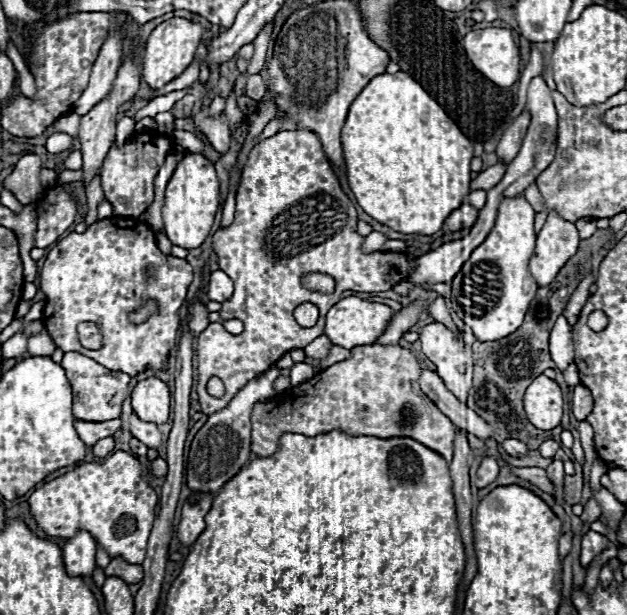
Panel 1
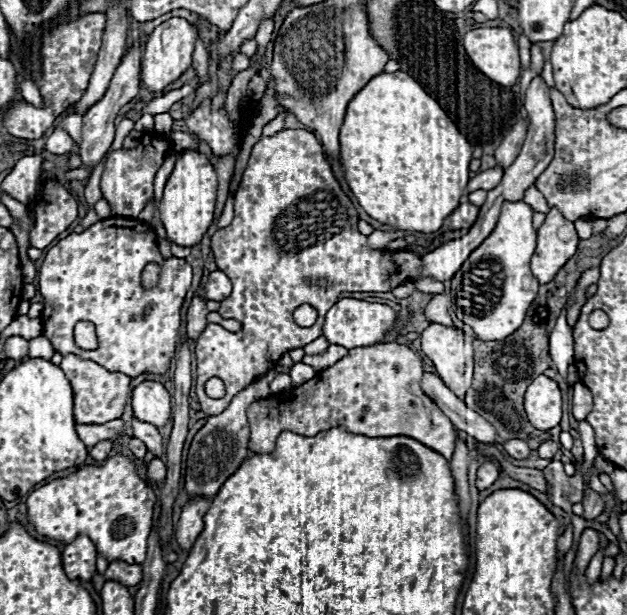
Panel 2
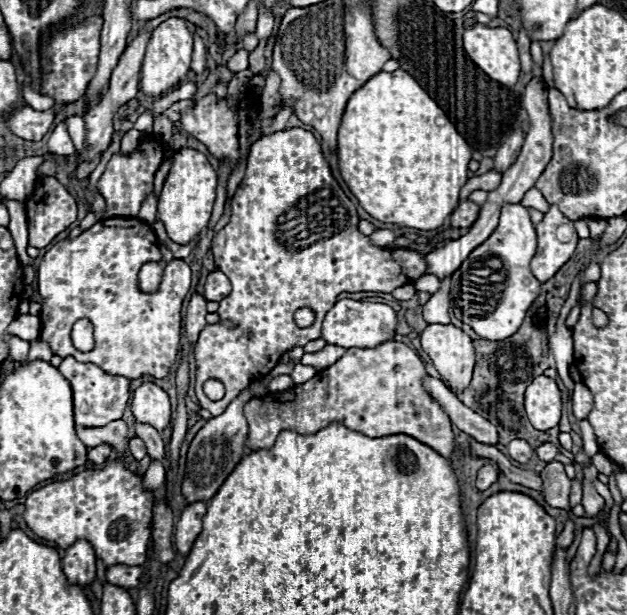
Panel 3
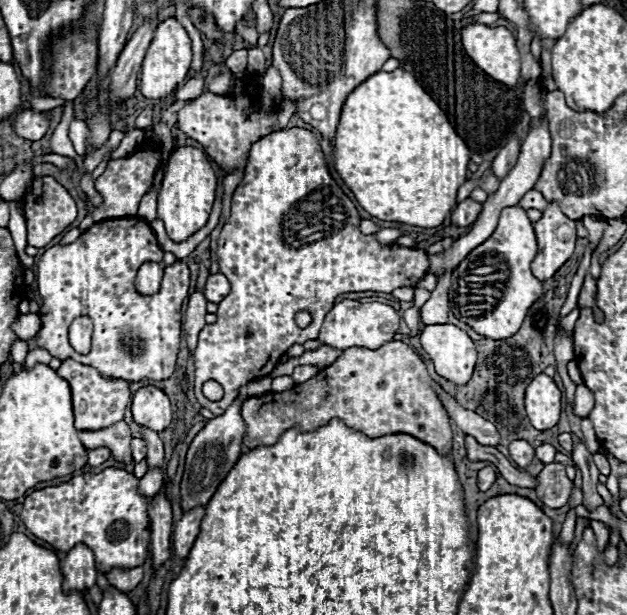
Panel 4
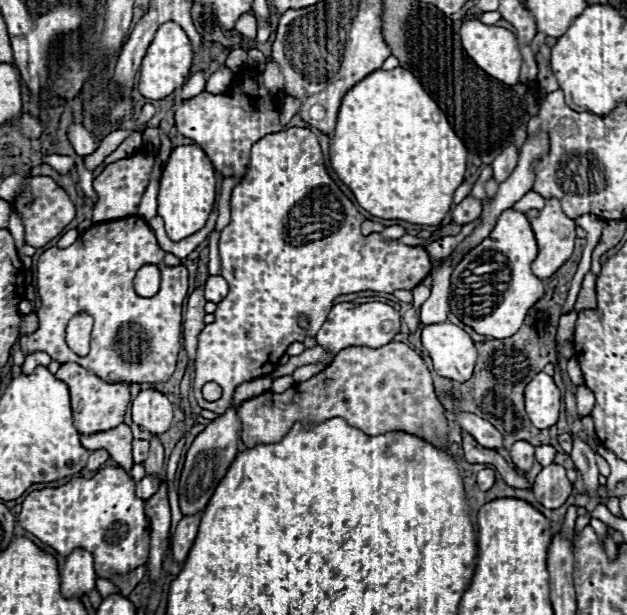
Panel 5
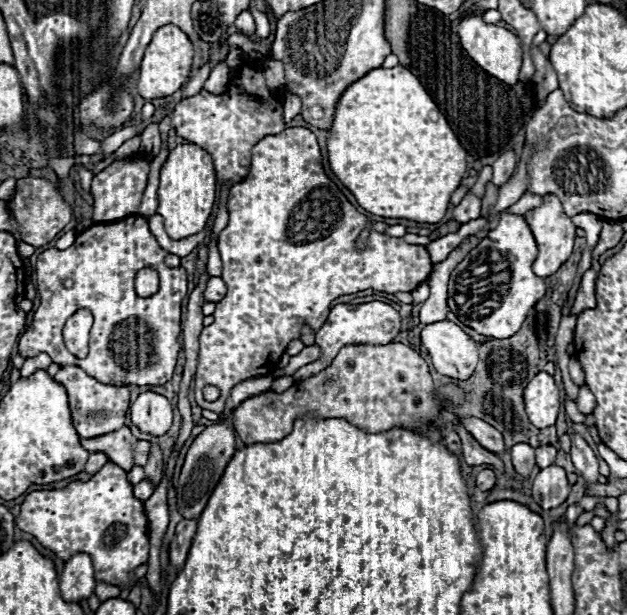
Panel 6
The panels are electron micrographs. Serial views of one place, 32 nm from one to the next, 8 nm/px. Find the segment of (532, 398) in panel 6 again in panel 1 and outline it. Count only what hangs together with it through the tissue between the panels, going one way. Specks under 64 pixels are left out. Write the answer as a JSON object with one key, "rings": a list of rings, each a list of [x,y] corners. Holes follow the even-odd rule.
{"rings":[[[540,374],[526,390],[524,410],[528,420],[538,430],[552,430],[562,420],[562,392],[560,386],[548,376]]]}

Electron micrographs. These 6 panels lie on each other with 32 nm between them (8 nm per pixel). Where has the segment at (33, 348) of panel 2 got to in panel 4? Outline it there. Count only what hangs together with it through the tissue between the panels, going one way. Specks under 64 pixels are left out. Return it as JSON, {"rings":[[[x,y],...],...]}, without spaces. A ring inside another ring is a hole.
{"rings":[[[34,348],[34,350],[28,352],[26,362],[24,362],[24,368],[30,370],[30,368],[36,366],[36,364],[50,364],[50,360],[52,360],[52,356],[50,356],[44,348]]]}

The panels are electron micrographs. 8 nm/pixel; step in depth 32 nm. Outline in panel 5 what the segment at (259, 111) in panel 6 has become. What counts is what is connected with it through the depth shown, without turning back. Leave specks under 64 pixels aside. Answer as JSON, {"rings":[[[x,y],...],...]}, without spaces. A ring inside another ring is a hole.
{"rings":[[[246,66],[236,76],[236,84],[238,86],[232,86],[226,94],[202,92],[194,98],[188,98],[174,112],[174,126],[178,134],[202,146],[222,178],[242,178],[250,164],[250,148],[266,134],[284,130],[280,124],[280,102],[264,88],[262,72]]]}

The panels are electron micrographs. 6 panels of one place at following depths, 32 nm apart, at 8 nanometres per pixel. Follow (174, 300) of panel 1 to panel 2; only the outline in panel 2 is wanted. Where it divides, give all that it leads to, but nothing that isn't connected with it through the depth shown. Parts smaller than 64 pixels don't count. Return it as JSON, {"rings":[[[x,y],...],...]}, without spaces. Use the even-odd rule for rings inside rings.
{"rings":[[[106,218],[96,222],[82,234],[70,234],[48,250],[38,278],[40,294],[44,296],[44,310],[40,316],[44,324],[44,336],[52,342],[56,352],[60,352],[62,356],[76,354],[78,358],[100,364],[108,372],[120,372],[130,378],[148,372],[158,376],[168,372],[180,340],[180,308],[190,288],[192,274],[190,266],[182,258],[162,258],[156,244],[156,234],[148,224],[134,218]],[[150,262],[160,264],[162,274],[160,282],[152,290],[144,290],[140,286],[140,274],[142,268]],[[80,320],[90,320],[96,326],[98,348],[92,352],[80,352],[80,348],[74,348],[74,324]]]}

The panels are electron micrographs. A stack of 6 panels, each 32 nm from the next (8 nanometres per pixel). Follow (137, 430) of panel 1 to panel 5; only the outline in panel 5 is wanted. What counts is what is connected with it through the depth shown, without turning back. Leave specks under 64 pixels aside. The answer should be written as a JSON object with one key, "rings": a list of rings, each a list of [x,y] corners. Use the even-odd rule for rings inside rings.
{"rings":[[[150,434],[150,436],[152,436],[150,438],[150,452],[148,452],[148,460],[146,460],[144,468],[146,468],[146,474],[162,478],[162,474],[166,474],[164,450],[162,450],[162,444],[158,442],[158,438],[154,434]]]}

